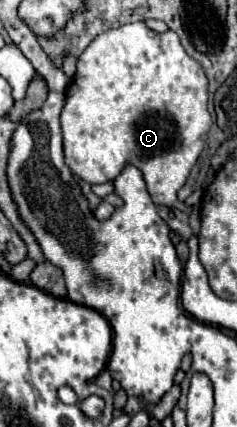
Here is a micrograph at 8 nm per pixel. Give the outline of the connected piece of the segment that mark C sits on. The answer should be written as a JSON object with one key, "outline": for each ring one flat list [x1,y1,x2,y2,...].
{"outline":[[132,22,132,24,124,24,120,28,114,28,114,30,106,30,106,32,98,34,90,42,90,46,82,52,82,56,78,58,78,70,76,70,74,78,70,80,68,90,66,90,66,104,64,104,62,116,60,116,62,132,64,132,66,164,70,166,70,170,78,178,82,178,88,184,110,182,110,180,114,180,114,178,120,176,120,172,124,170,126,164,136,166,142,172,144,180,146,180,146,188,148,188,154,204,160,204,160,206,178,206,178,196,176,194,186,184,192,166,198,162,198,156,200,156,200,152,202,152,202,148,206,144,206,138,208,138,208,132,210,132,210,126,212,126,212,118,210,118,210,112,208,112,208,106,206,104,208,104,208,78,206,78,202,66,186,54,186,50,182,48,180,38,178,38,176,32,168,30,164,34,158,34,158,32,152,32,144,22]]}

